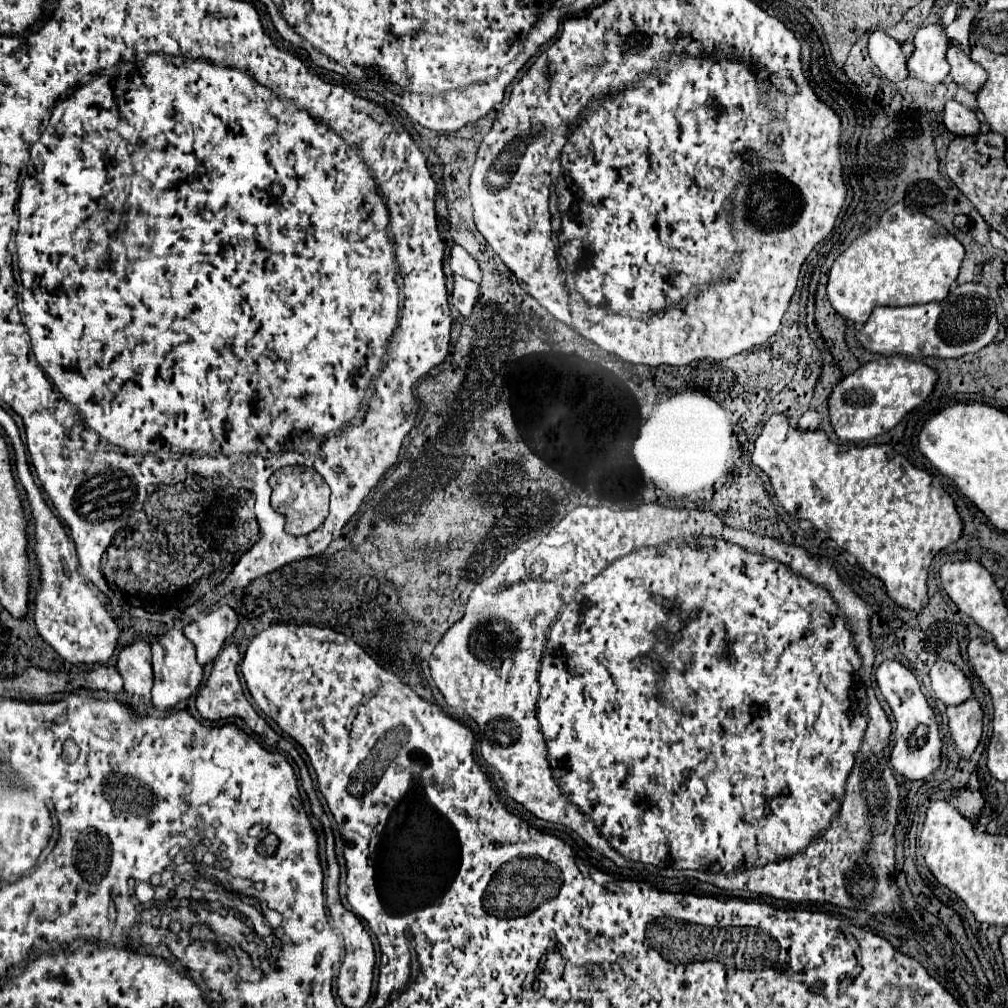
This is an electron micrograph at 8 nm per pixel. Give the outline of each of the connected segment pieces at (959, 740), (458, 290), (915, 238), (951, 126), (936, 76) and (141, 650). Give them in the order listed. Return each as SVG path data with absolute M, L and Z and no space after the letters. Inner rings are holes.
M976 699L966 701L966 705L956 705L948 709L948 727L956 751L962 759L970 757L982 737L982 709Z
M454 275L454 289L452 289L452 305L460 311L460 315L468 317L472 313L474 301L478 299L478 283L462 277L462 275Z
M904 203L892 205L874 229L860 235L832 265L828 275L828 299L832 307L852 323L864 323L874 307L922 305L946 299L964 259L962 243L932 217Z
M956 101L946 103L944 125L952 135L978 135L980 133L980 121L976 119L974 111Z
M928 25L918 29L916 37L914 37L914 53L908 59L908 73L910 77L928 83L928 85L936 85L940 83L948 71L950 65L946 61L946 45L948 45L948 37L944 35L940 25Z
M142 637L132 639L130 645L124 645L118 663L118 673L124 679L124 691L144 701L150 701L152 689L152 663L150 663L150 645Z

